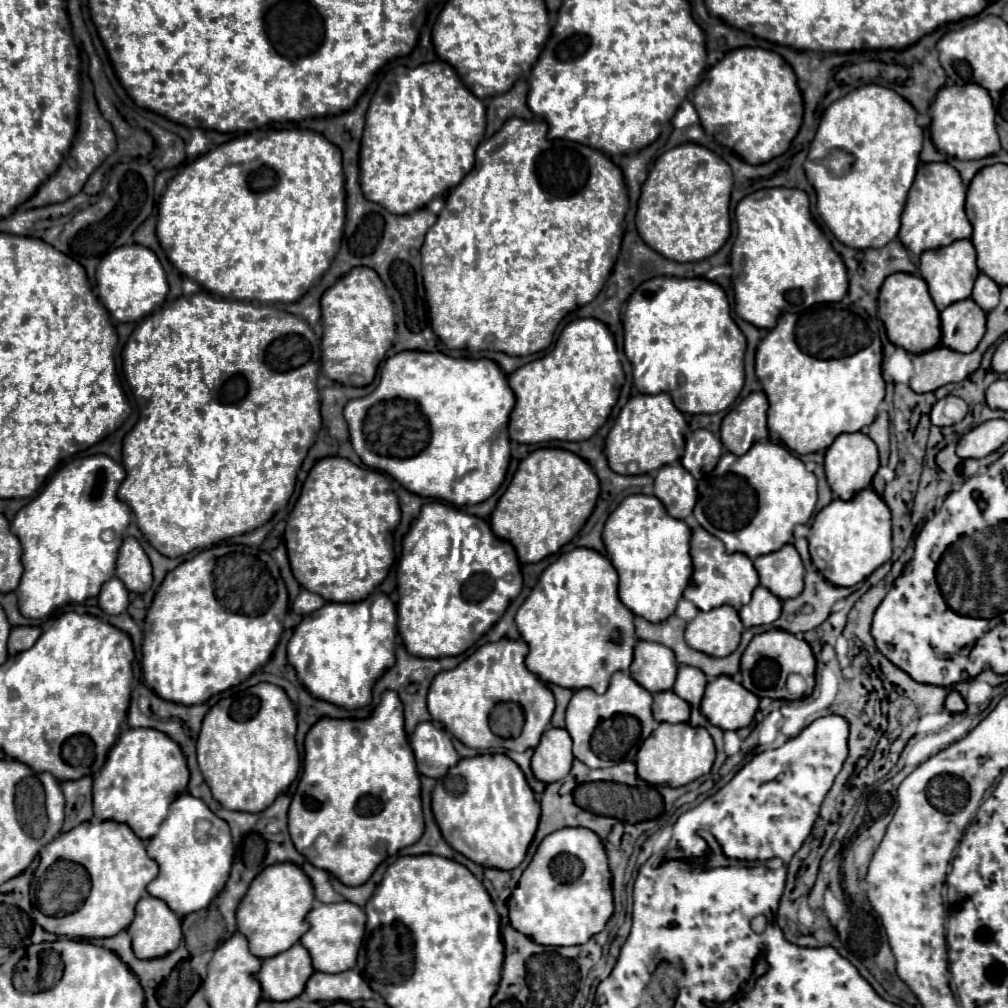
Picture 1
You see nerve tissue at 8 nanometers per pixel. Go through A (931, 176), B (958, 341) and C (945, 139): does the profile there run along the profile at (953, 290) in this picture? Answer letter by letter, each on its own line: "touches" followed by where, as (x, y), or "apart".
A: touches (944, 245)
B: touches (955, 302)
C: apart

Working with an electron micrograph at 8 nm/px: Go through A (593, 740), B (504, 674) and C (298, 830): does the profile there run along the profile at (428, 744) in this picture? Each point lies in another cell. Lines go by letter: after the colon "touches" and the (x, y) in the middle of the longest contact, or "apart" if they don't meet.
A: apart
B: touches (443, 728)
C: touches (413, 756)

